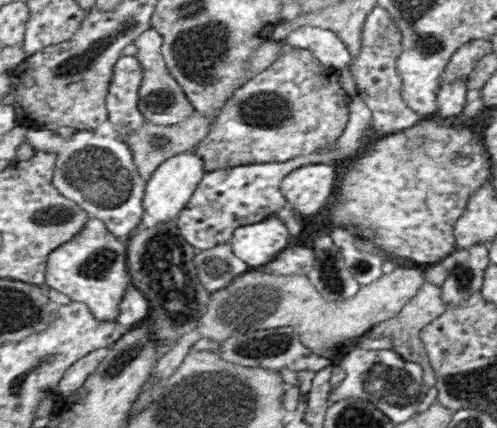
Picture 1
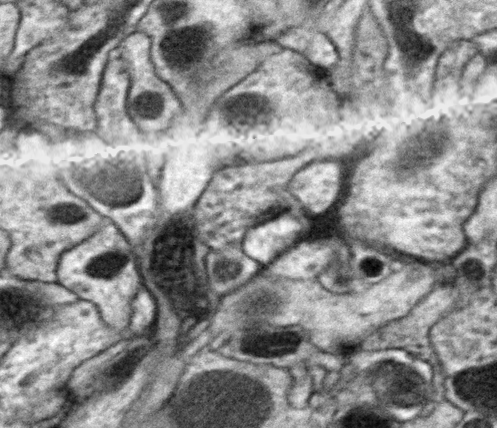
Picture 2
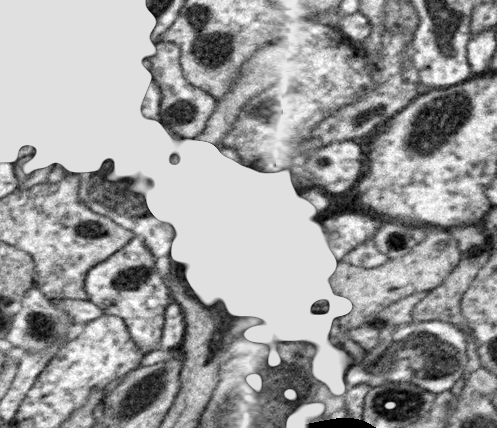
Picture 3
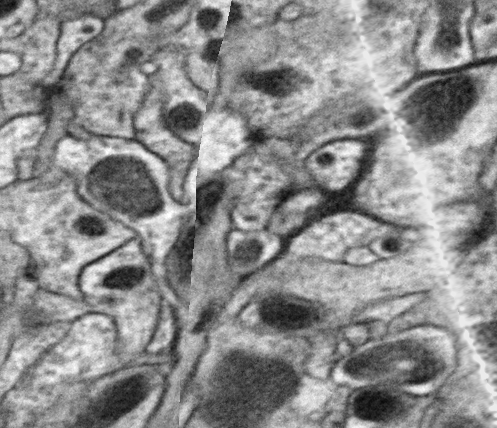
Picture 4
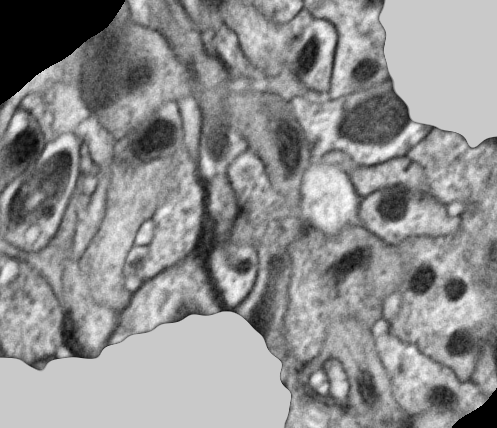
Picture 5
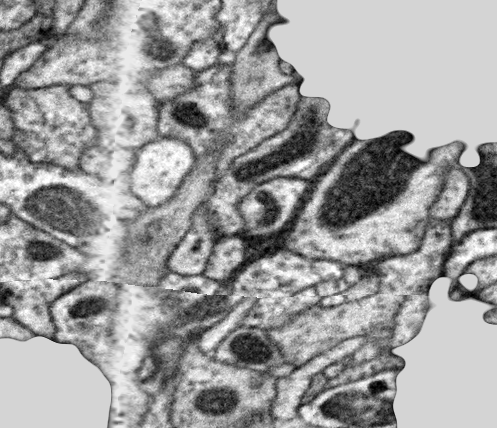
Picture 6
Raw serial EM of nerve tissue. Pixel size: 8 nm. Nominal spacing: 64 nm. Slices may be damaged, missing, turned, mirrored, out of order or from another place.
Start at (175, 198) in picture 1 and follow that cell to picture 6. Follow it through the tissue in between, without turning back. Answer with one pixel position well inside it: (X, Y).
(163, 171)

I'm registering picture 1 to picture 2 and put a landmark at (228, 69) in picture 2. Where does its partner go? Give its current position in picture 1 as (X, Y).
(238, 68)

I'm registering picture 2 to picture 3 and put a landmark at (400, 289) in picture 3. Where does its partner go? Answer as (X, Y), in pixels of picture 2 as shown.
(369, 316)

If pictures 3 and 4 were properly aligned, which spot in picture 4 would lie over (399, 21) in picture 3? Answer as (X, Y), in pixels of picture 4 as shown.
(404, 2)

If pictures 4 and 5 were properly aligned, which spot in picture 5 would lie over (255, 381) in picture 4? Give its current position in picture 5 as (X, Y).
(114, 73)

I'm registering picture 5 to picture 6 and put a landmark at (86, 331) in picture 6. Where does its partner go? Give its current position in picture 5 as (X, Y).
(293, 38)

